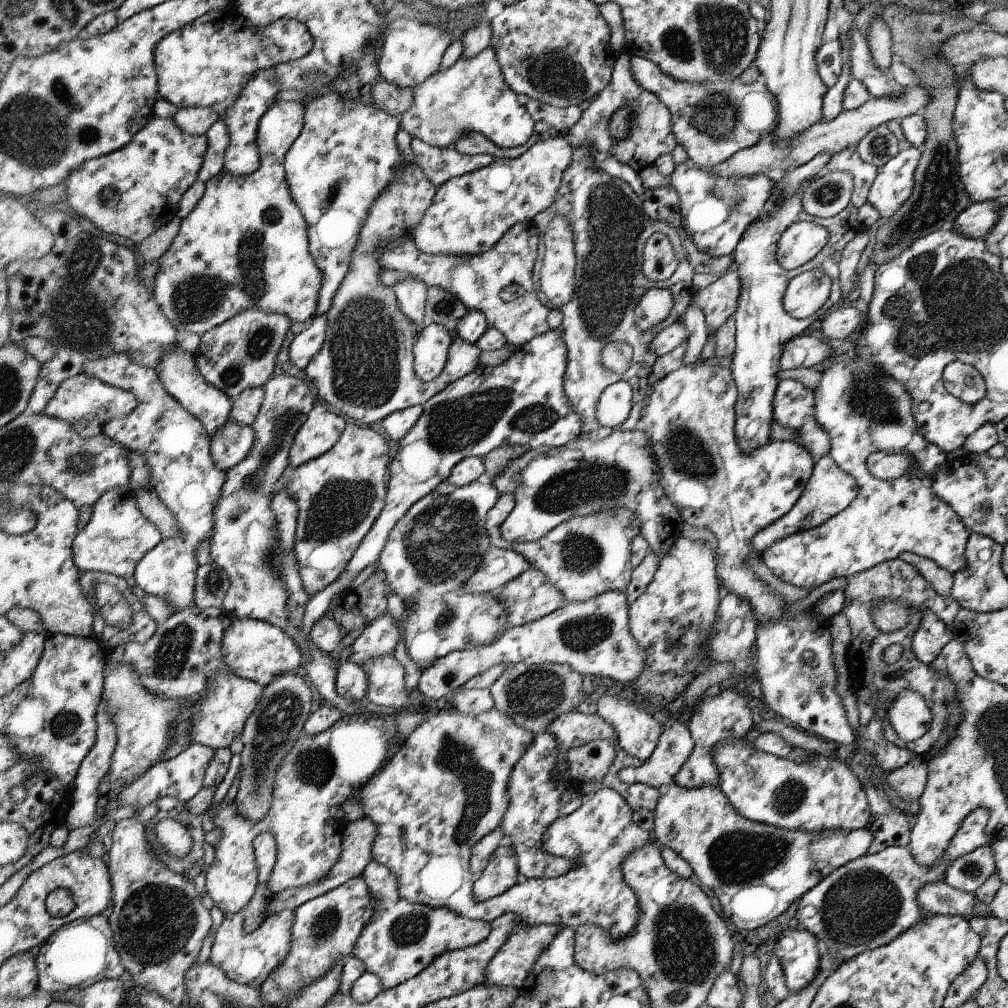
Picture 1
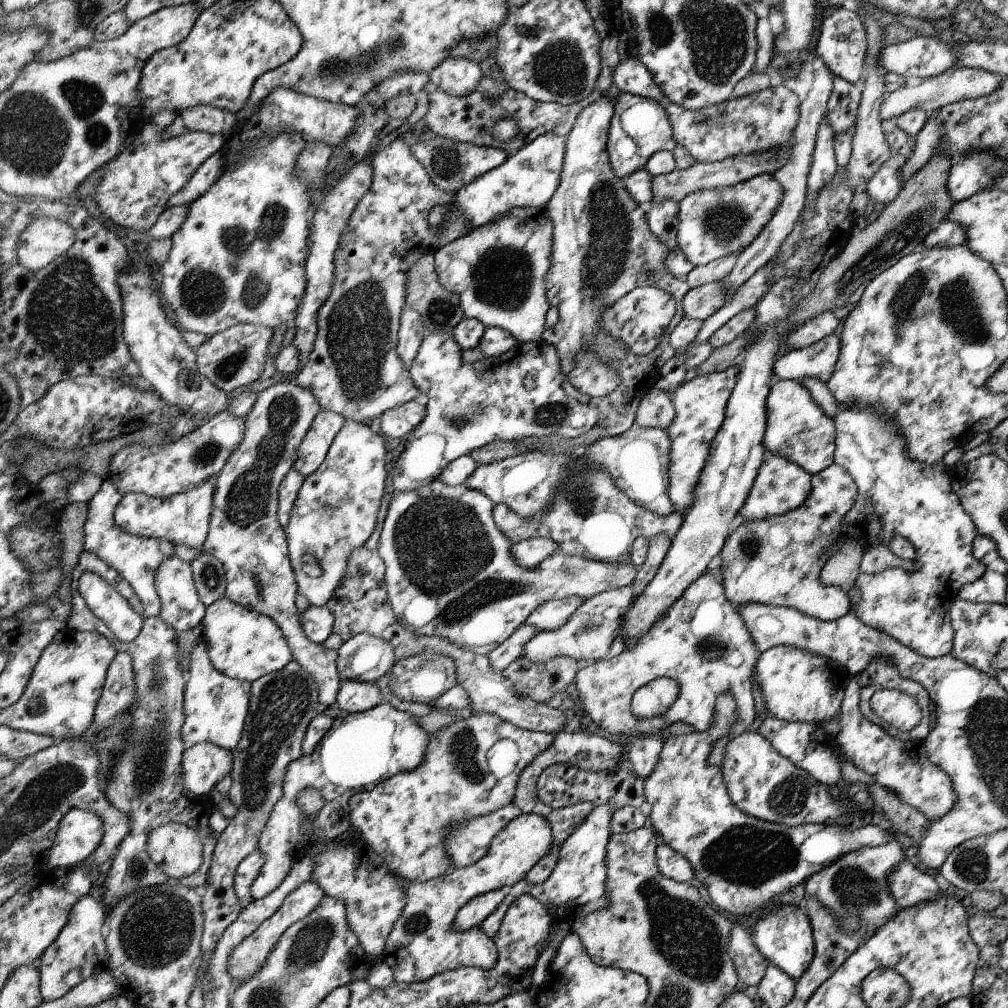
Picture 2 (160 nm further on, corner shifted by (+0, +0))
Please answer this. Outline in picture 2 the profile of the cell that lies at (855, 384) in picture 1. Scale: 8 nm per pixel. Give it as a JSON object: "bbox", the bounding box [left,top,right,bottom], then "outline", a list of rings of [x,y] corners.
{"bbox":[832,404,985,659],"outline":[[[839,404],[832,420],[837,430],[835,462],[851,473],[858,484],[858,498],[841,525],[841,536],[834,553],[848,537],[859,540],[867,551],[880,543],[889,546],[894,538],[902,535],[911,542],[913,549],[913,569],[890,567],[879,573],[859,574],[855,582],[861,590],[861,599],[852,607],[852,612],[864,624],[887,633],[922,656],[931,659],[950,655],[954,634],[949,613],[951,606],[958,598],[960,587],[978,580],[985,571],[984,564],[974,555],[974,540],[979,534],[974,521],[961,504],[960,496],[953,491],[944,464],[927,465],[907,459],[905,438],[891,417],[875,409],[846,409]]]}

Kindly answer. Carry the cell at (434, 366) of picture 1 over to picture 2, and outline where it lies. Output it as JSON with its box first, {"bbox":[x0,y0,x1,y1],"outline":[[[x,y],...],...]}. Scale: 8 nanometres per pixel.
{"bbox":[390,333,603,491],"outline":[[[426,333],[409,373],[412,383],[423,397],[427,416],[423,420],[424,424],[408,438],[405,450],[396,462],[390,491],[416,490],[423,484],[438,479],[444,468],[460,455],[468,455],[492,441],[519,441],[526,436],[549,434],[574,438],[588,432],[603,420],[602,411],[594,404],[581,403],[566,394],[561,385],[566,375],[560,368],[558,350],[542,338],[518,343],[504,355],[485,356],[482,360],[469,364],[462,361],[462,348],[452,335]]]}

